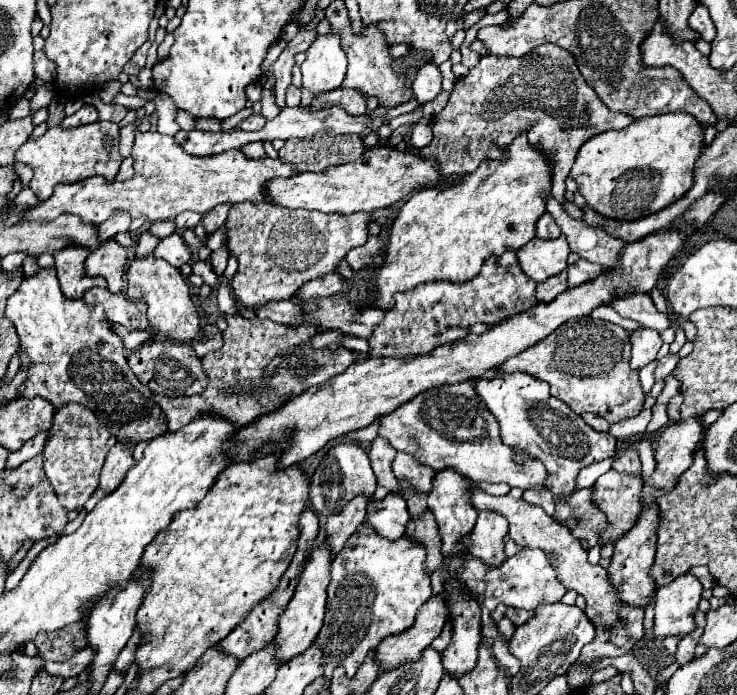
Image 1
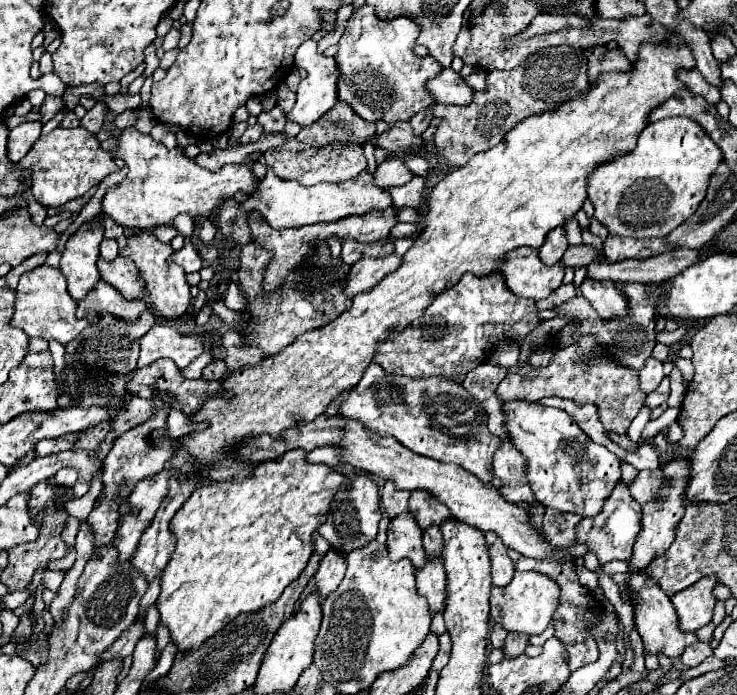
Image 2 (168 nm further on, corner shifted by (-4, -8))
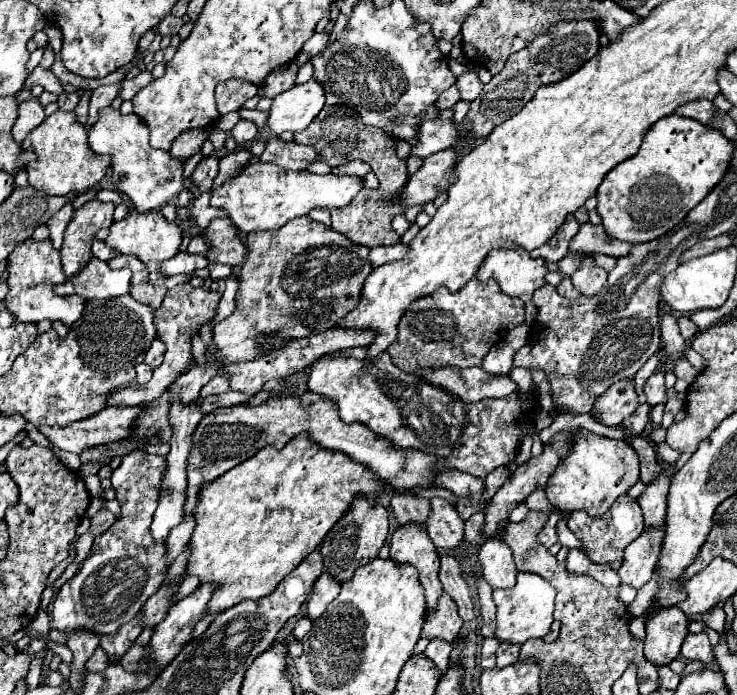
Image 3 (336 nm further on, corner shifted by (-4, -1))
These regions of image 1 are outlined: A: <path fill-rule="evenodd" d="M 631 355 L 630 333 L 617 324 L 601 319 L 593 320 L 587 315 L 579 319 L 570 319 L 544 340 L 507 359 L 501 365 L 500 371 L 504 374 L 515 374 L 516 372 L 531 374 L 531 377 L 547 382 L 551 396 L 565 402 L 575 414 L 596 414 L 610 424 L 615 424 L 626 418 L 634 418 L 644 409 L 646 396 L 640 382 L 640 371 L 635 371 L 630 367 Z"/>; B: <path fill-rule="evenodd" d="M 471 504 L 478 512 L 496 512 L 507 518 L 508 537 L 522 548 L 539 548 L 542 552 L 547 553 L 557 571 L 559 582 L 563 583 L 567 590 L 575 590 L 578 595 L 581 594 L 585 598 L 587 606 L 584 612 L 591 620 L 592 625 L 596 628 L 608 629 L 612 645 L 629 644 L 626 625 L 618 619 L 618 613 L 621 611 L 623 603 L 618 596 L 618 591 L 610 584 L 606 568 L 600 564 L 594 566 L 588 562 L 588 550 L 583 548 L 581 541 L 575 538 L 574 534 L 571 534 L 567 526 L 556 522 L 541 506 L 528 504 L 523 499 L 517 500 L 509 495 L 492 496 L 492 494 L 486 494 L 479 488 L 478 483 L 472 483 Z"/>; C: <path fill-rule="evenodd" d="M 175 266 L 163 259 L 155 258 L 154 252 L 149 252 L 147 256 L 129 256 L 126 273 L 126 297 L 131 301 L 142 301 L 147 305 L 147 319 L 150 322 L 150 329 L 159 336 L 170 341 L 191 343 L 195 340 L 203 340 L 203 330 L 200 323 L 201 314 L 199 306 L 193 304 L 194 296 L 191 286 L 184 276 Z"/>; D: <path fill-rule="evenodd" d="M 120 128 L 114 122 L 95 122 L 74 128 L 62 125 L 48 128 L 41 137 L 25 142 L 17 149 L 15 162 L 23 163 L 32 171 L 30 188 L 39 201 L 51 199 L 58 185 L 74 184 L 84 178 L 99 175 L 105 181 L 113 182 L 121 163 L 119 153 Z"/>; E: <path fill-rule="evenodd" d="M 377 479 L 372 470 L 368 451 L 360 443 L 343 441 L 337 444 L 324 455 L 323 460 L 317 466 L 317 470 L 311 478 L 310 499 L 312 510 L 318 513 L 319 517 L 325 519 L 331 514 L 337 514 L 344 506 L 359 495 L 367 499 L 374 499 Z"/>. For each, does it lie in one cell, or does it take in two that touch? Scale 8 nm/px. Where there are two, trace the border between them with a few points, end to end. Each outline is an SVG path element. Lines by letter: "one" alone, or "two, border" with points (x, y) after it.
A: one
B: one
C: one
D: one
E: one

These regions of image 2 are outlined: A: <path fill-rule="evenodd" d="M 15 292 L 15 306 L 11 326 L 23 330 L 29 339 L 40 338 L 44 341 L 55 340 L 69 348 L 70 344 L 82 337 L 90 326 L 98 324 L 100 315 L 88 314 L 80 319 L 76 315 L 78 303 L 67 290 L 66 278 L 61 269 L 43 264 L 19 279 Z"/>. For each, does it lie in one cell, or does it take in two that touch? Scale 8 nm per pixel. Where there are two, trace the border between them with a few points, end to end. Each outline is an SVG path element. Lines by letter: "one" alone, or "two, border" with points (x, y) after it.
A: one

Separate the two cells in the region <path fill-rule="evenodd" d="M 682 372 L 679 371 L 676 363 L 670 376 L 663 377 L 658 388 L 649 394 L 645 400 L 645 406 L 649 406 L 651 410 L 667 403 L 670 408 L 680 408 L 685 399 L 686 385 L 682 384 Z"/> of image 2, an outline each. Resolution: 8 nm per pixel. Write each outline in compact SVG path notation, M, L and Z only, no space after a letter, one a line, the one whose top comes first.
M674 363L673 370L670 374L670 395L667 400L667 405L670 408L680 408L682 406L683 400L685 399L685 392L687 391L686 385L683 383L682 372L679 371L676 363Z
M663 377L663 380L659 383L658 388L655 389L651 394L649 394L645 400L645 406L649 406L651 410L661 406L663 403L667 402L670 395L670 377Z

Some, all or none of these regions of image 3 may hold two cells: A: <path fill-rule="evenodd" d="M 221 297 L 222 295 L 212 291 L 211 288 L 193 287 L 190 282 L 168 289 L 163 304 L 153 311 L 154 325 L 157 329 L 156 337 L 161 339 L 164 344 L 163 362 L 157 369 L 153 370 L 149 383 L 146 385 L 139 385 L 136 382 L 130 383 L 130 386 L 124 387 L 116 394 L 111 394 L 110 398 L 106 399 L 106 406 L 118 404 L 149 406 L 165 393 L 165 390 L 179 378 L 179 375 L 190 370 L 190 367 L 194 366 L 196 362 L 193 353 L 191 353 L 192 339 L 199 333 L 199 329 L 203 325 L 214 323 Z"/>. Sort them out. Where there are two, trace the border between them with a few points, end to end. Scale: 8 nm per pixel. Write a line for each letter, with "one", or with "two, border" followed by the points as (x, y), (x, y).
A: one

